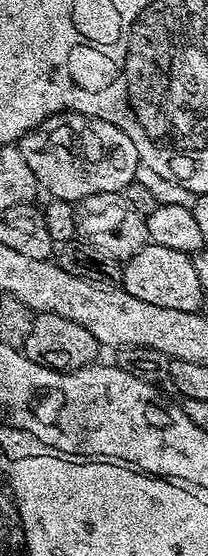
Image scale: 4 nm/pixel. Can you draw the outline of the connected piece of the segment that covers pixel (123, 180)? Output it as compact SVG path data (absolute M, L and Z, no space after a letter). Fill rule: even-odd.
M56 113L48 117L37 129L32 129L20 138L18 148L22 159L26 159L30 166L33 182L37 186L41 185L49 193L49 198L57 201L75 203L86 199L86 195L123 193L124 188L136 180L136 168L141 165L138 151L134 151L134 143L130 143L130 135L126 135L114 123L81 113Z

